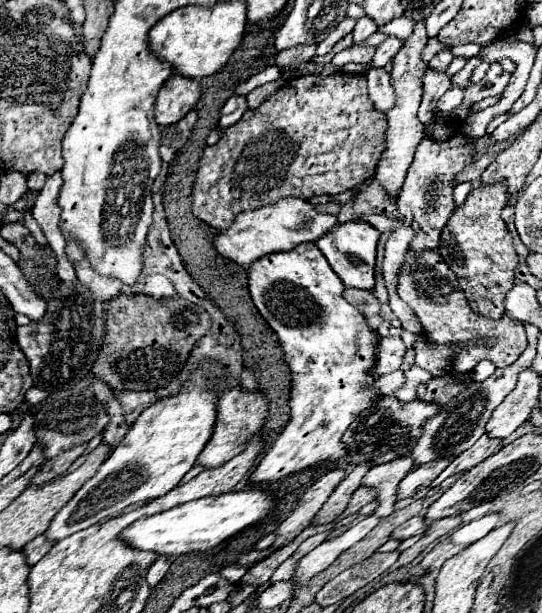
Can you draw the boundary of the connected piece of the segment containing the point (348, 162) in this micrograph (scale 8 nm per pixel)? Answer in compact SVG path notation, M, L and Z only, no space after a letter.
M301 75L287 81L257 109L247 109L243 119L225 129L219 143L205 147L193 185L193 213L215 229L229 227L243 211L259 209L283 197L311 199L323 193L343 193L373 175L379 151L383 151L385 115L375 111L367 95L365 75Z

